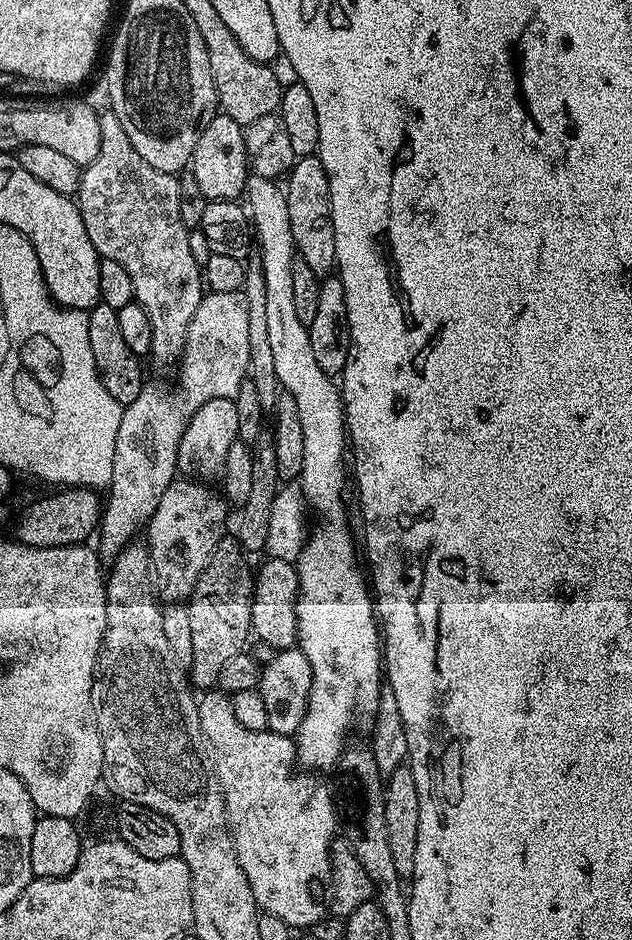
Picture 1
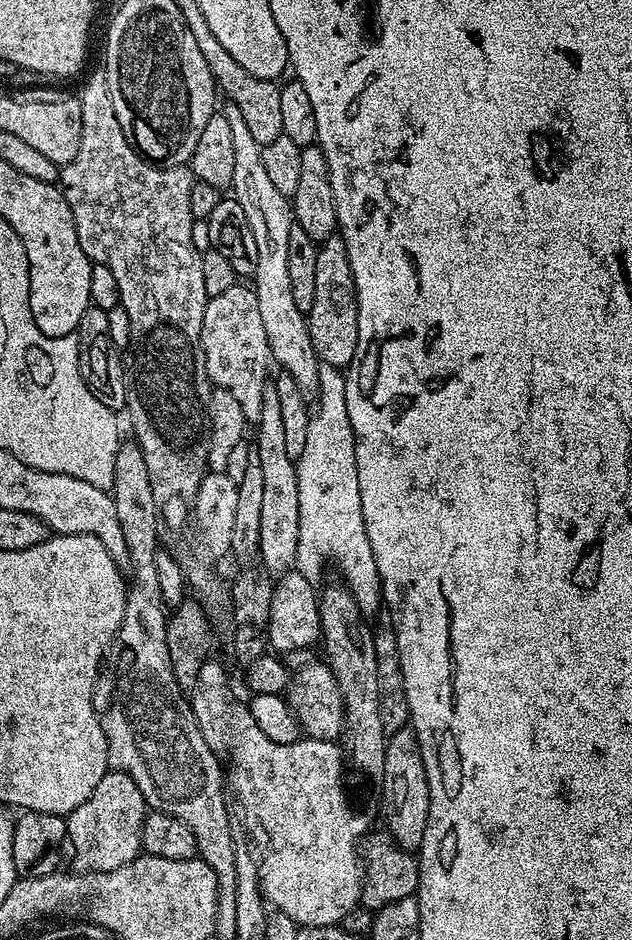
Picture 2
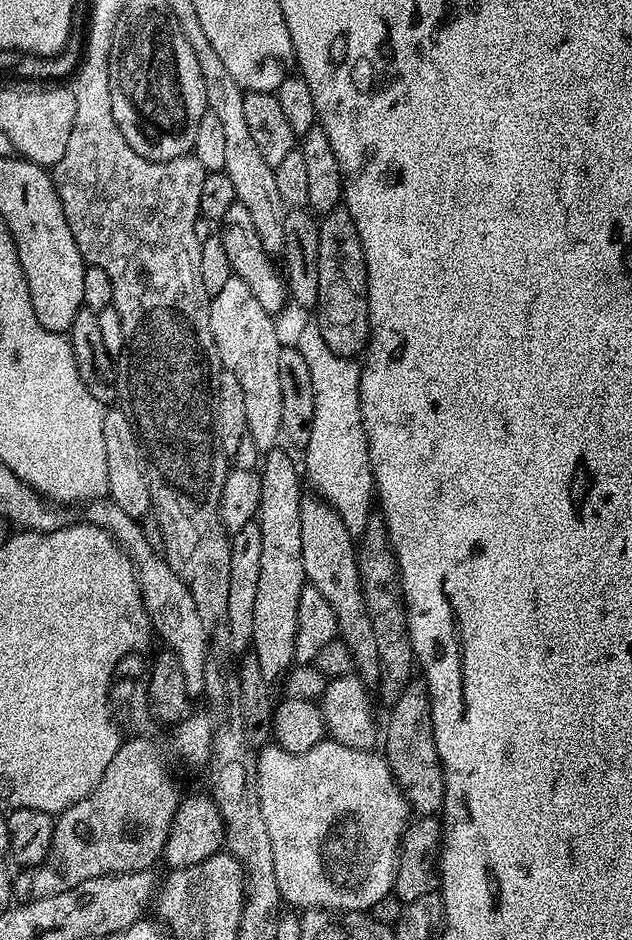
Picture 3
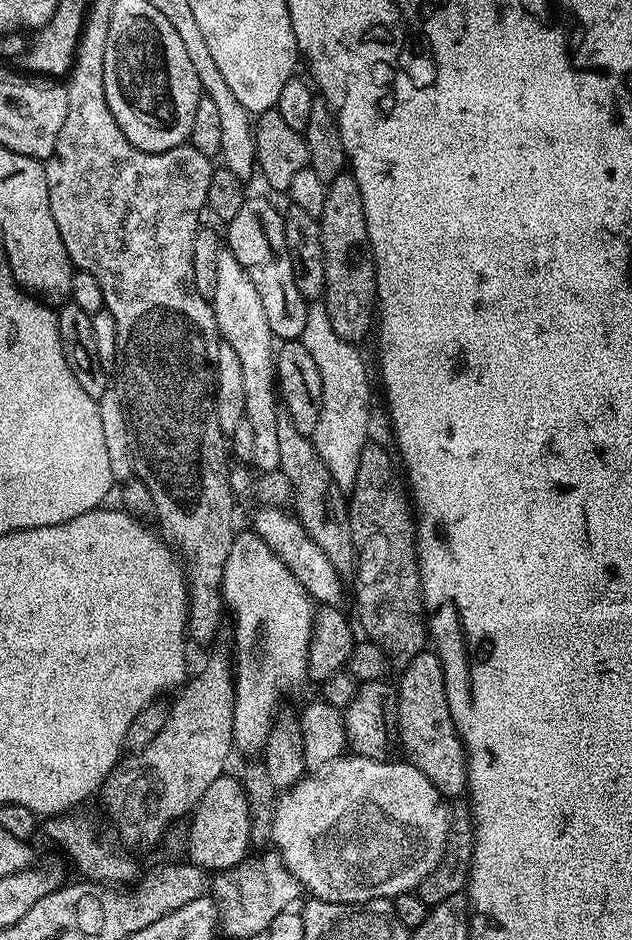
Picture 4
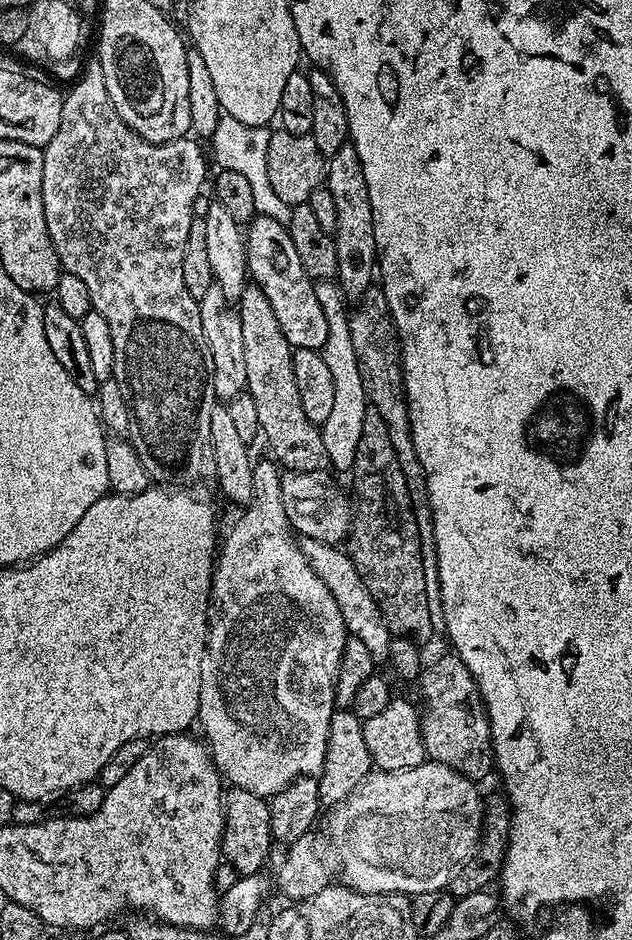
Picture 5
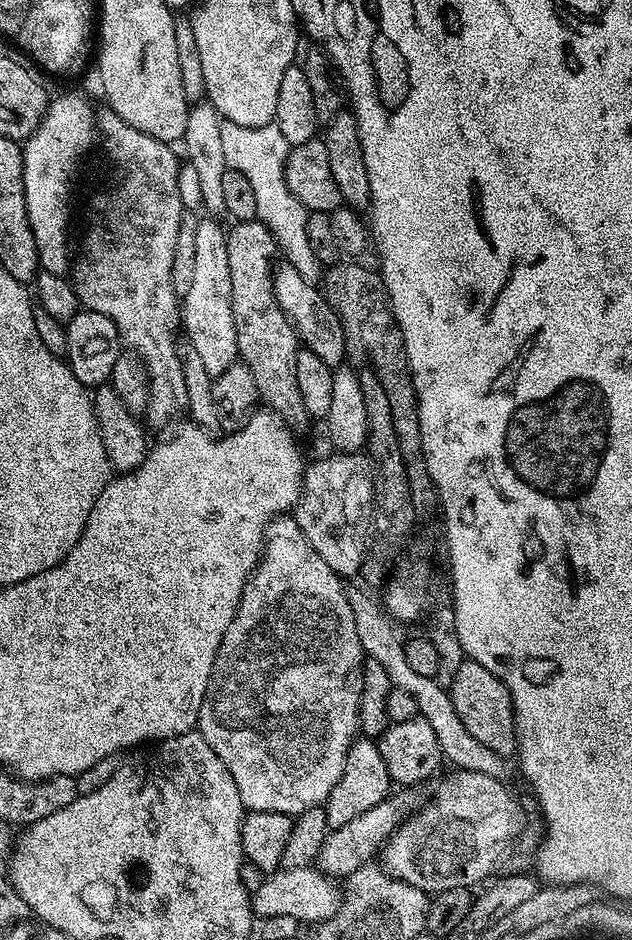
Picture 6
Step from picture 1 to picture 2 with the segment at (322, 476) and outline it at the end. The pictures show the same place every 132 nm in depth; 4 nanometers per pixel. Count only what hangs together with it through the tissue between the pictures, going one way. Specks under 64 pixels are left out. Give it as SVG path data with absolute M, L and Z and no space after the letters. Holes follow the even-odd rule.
M231 102L223 105L222 115L226 118L227 124L230 125L232 141L234 142L234 178L232 179L231 195L242 206L246 213L246 222L250 222L250 230L254 234L254 243L258 249L258 270L254 277L254 291L258 298L258 311L262 313L262 322L266 326L266 338L270 342L272 359L278 365L281 364L283 371L306 394L316 392L318 386L318 370L320 369L320 359L316 357L314 342L310 342L310 330L305 313L298 310L298 305L294 302L292 287L290 287L290 273L287 260L288 235L290 235L290 226L294 222L292 214L292 205L289 197L284 196L270 182L270 177L266 175L266 170L262 166L262 156L260 150L262 145L250 134L246 122L242 119L242 114L238 111L238 106Z

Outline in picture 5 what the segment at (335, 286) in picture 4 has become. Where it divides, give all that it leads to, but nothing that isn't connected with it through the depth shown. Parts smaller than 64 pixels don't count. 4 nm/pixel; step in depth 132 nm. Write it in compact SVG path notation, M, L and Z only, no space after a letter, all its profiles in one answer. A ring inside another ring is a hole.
M351 142L327 157L326 186L334 197L335 213L338 214L338 226L334 233L338 250L336 280L345 297L359 298L367 288L373 287L378 272L378 249L374 242L374 214L370 206L370 190L366 190L366 174L362 174L358 150L354 150Z

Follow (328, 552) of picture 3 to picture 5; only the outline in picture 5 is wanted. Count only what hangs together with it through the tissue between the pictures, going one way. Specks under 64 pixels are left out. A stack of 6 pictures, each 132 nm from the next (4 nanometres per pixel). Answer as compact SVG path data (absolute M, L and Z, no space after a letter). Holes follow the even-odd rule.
M249 283L242 290L238 301L238 311L242 322L242 347L246 357L246 391L256 403L260 436L268 443L271 459L275 460L281 469L290 472L322 472L329 467L326 454L326 442L322 442L320 428L302 410L302 398L298 398L298 386L294 382L294 362L292 347L286 342L286 334L282 334L282 326L278 326L278 318L274 318L274 310L270 302L266 302L266 294L257 284Z

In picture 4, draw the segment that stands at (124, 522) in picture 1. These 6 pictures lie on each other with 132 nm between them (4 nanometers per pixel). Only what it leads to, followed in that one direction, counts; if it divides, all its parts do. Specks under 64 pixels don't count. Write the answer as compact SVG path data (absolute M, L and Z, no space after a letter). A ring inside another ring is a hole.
M227 250L221 251L218 258L218 287L214 290L214 298L211 300L211 306L214 310L216 319L216 329L220 332L220 338L223 343L238 354L238 362L242 365L242 379L244 389L246 390L246 410L244 419L250 422L254 429L254 458L252 464L260 472L275 472L280 467L278 462L278 383L276 380L276 357L274 355L274 337L270 330L270 325L266 322L266 313L262 307L262 297L250 282L250 274L242 270L242 265L234 254Z

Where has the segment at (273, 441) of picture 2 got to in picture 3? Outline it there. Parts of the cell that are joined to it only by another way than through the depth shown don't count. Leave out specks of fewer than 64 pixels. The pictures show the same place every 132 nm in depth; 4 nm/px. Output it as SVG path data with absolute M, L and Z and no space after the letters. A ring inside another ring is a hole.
M277 446L263 453L259 465L262 482L262 498L258 523L262 530L262 574L258 574L258 598L254 598L254 630L252 631L251 651L258 658L258 666L262 666L262 674L270 682L283 681L289 668L294 664L294 638L298 634L298 598L302 598L302 590L306 583L302 566L302 498L305 489L300 489L302 472L292 461L288 452Z

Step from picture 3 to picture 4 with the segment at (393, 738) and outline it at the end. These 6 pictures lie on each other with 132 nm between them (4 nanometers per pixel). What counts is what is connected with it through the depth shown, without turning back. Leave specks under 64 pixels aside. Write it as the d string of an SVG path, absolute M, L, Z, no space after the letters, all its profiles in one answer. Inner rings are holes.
M435 651L420 652L410 662L403 665L400 684L395 685L398 698L398 741L399 751L404 751L403 759L413 764L445 798L463 797L468 787L468 755L454 726L450 706L446 702L446 678L442 662Z

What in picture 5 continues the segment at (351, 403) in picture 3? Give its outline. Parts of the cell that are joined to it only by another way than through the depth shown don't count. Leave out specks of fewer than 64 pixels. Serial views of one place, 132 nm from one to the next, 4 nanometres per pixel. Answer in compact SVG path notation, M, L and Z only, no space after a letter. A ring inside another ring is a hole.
M318 280L314 283L314 294L318 297L318 303L322 305L322 314L326 314L326 342L319 349L320 357L326 362L330 374L334 374L334 406L326 422L320 428L322 442L326 442L326 454L329 465L338 471L347 473L354 462L354 454L358 454L358 438L362 435L362 418L370 407L368 395L362 386L362 374L358 374L358 358L354 355L354 342L350 339L350 322L346 311L346 297L340 290L336 280Z

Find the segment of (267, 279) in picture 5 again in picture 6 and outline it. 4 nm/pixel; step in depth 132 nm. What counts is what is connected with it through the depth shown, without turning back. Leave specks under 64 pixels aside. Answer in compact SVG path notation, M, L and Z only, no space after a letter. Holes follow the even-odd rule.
M287 262L275 265L272 285L276 301L288 315L288 321L294 326L299 343L314 354L318 354L318 358L322 358L322 362L333 366L343 365L346 345L342 322L338 318L338 314L334 314L334 310L328 305L323 291L317 285L306 282L306 278L302 278L302 274L298 274L298 270L294 270L294 266L290 266Z

